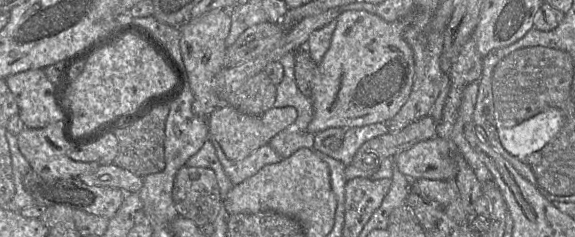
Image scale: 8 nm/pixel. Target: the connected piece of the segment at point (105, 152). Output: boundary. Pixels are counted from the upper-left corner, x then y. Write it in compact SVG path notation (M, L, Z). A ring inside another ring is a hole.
M109 133L96 142L68 148L67 155L75 160L104 165L113 164L118 154L118 139L114 133Z

